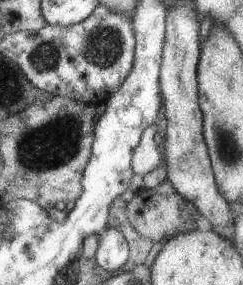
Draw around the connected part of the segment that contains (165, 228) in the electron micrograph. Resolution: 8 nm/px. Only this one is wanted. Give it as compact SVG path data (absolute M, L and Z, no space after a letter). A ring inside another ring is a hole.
M167 178L154 188L142 188L135 193L130 201L125 203L125 211L133 229L142 238L159 244L176 236L178 233L196 229L196 220L202 221L197 208L194 208L191 202L184 200Z

